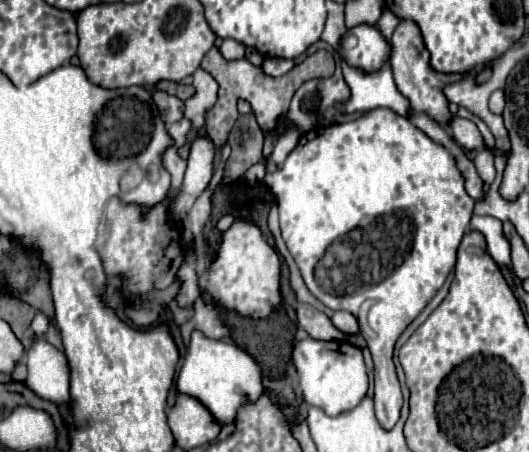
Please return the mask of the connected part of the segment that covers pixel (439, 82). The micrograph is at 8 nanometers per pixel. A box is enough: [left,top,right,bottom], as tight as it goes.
[390,19,468,123]

